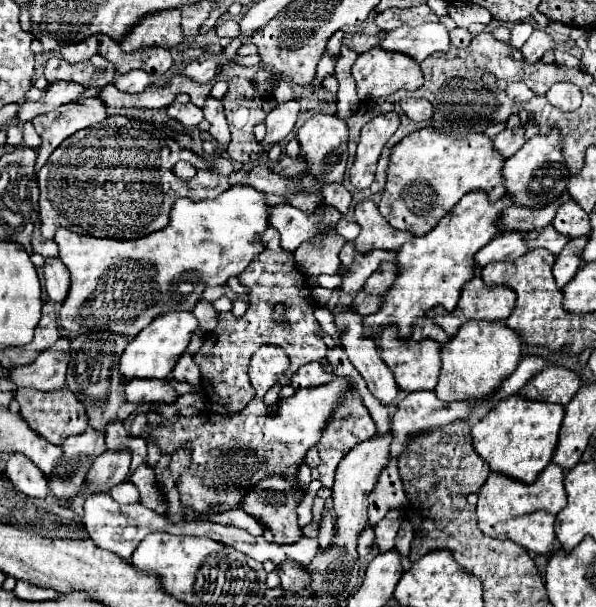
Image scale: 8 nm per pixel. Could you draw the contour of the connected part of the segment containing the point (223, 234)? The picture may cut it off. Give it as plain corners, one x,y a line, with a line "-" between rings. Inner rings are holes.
232,185
216,199
206,201
178,199
172,207
168,227
132,241
98,239
60,227
56,231
54,241
60,247
60,261
68,267
72,281
68,297
60,309
60,325
72,335
80,335
84,331
94,329
108,329
114,333
134,337
158,313
166,313
172,309
192,311
194,303
206,289
206,283
208,287
226,285
228,277
240,275
250,265
250,261
266,249
260,237
270,225
268,217
270,217
270,205
266,203
264,193
248,185

